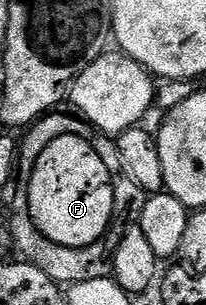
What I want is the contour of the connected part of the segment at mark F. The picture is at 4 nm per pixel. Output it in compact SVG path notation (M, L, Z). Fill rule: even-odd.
M76 135L57 137L40 157L28 185L28 209L37 229L49 241L72 249L91 249L112 226L114 182L93 145Z

